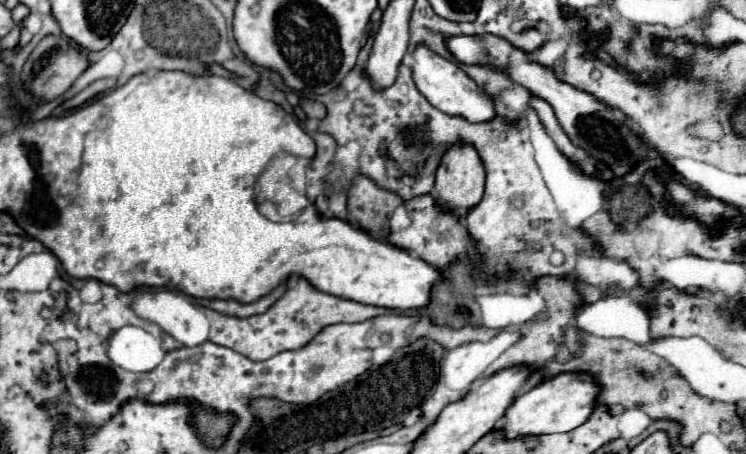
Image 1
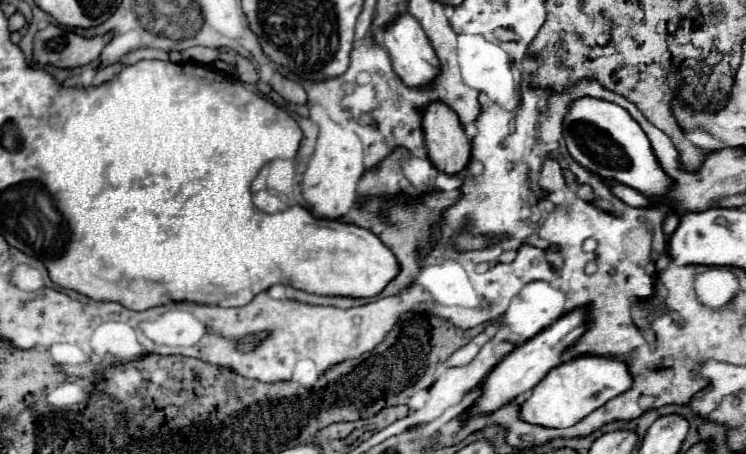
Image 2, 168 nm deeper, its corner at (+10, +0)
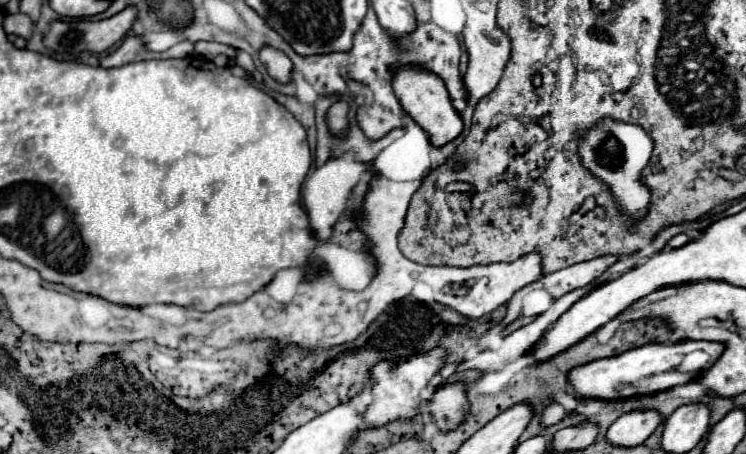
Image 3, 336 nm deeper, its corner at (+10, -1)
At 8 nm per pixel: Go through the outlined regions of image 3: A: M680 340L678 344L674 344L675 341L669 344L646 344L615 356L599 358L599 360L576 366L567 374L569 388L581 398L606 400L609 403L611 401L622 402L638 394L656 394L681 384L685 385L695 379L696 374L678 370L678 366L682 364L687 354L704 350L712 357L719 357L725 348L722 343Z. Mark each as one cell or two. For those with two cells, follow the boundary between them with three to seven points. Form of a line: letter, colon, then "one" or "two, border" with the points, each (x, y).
A: one

